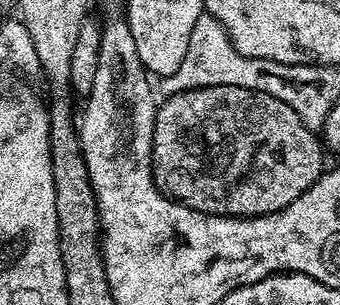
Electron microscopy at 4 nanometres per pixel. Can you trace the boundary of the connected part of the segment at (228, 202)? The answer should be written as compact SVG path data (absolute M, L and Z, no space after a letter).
M234 85L170 93L157 107L153 124L153 181L166 197L211 217L262 217L283 211L320 179L323 145L283 99Z

